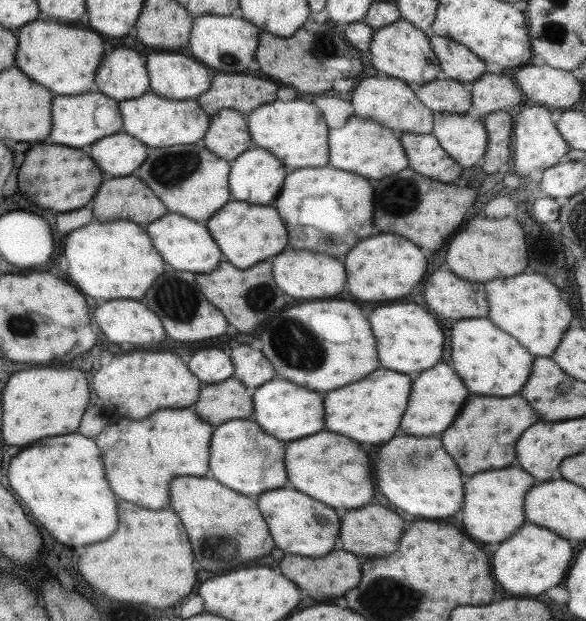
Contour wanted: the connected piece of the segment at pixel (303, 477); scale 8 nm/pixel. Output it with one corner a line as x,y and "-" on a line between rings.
322,430
314,436
294,440
286,446
284,464
288,480
298,492
320,500
330,508
360,508
366,506
374,494
368,456
358,448
356,442
344,436

